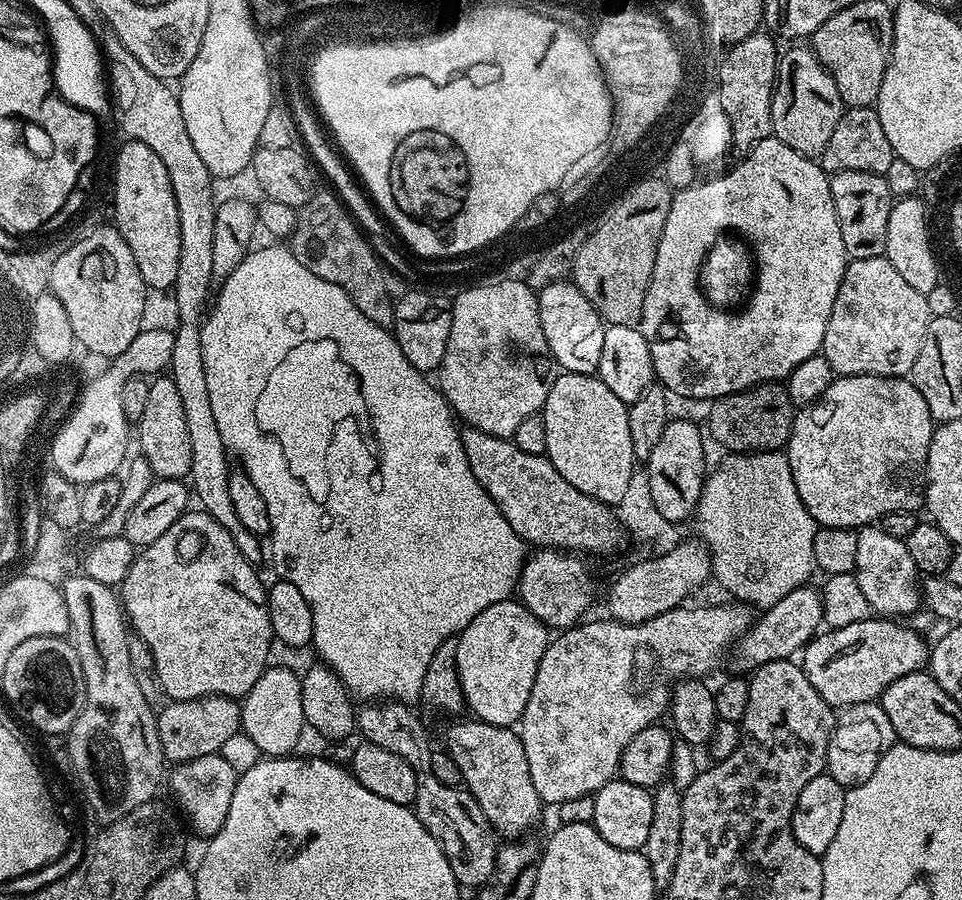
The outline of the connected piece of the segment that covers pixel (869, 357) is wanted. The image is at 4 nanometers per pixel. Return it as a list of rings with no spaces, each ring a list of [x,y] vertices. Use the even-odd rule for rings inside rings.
[[[887,255],[875,256],[874,258],[862,258],[861,260],[849,260],[847,268],[844,269],[844,277],[842,278],[842,286],[838,286],[838,298],[834,298],[834,306],[830,310],[830,318],[826,326],[826,334],[822,345],[822,355],[826,358],[826,362],[830,362],[833,373],[836,376],[898,376],[907,377],[912,371],[914,362],[918,358],[918,350],[922,350],[922,342],[926,338],[926,330],[930,313],[927,308],[927,298],[925,293],[914,290],[914,286],[910,286],[910,282],[906,282],[906,278],[902,278],[902,274],[898,274],[898,270],[894,270],[894,266],[889,262]]]

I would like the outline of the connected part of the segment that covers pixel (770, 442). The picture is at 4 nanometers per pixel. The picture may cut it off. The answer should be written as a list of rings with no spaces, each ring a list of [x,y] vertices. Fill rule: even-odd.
[[[783,383],[758,384],[734,394],[718,396],[707,405],[706,432],[732,454],[775,452],[783,449],[792,433],[794,405]]]

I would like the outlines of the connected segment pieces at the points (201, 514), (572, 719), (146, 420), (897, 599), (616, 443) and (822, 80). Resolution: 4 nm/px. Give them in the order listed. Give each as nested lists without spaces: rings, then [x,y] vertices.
[[[189,510],[181,514],[177,521],[162,534],[162,538],[158,538],[152,544],[147,545],[130,566],[128,576],[122,585],[122,605],[125,613],[130,617],[131,627],[139,638],[144,640],[150,651],[152,651],[154,666],[157,668],[159,677],[162,678],[162,684],[166,686],[166,694],[172,700],[189,700],[195,696],[215,696],[217,694],[233,698],[243,698],[252,689],[254,682],[258,682],[258,678],[266,667],[260,663],[260,660],[263,660],[266,664],[270,660],[264,654],[264,648],[270,652],[273,651],[274,637],[272,627],[270,626],[270,618],[268,617],[266,584],[260,581],[260,576],[254,569],[256,569],[254,564],[240,553],[238,546],[235,545],[233,538],[227,530],[210,513],[203,510],[197,510],[197,512]]]
[[[743,602],[720,604],[717,608],[688,608],[681,606],[672,608],[666,614],[658,614],[641,624],[623,624],[620,620],[605,618],[605,620],[592,620],[589,624],[577,623],[575,628],[566,628],[559,633],[560,636],[551,641],[548,649],[542,654],[542,662],[538,662],[538,674],[534,674],[534,686],[530,690],[530,698],[526,702],[526,710],[520,715],[518,731],[520,741],[526,750],[526,762],[530,762],[530,778],[534,778],[534,790],[538,790],[541,801],[545,805],[559,806],[562,802],[570,802],[570,798],[592,796],[603,784],[609,784],[620,771],[620,759],[630,746],[630,738],[642,730],[653,727],[660,715],[667,713],[670,708],[670,683],[681,678],[704,678],[707,672],[716,668],[724,648],[731,649],[745,632],[751,629],[754,623],[753,609]]]
[[[168,374],[158,377],[144,396],[144,409],[140,412],[139,455],[149,464],[151,475],[162,480],[184,480],[191,470],[191,446],[186,414],[181,395]]]
[[[865,526],[856,532],[856,537],[858,562],[854,575],[870,608],[884,618],[911,617],[921,607],[922,588],[907,543],[898,538],[890,538],[890,534],[878,526]]]
[[[561,371],[553,379],[542,409],[546,422],[546,455],[554,470],[558,470],[558,474],[562,474],[570,486],[578,486],[582,494],[590,494],[590,498],[598,498],[598,502],[609,506],[619,504],[630,485],[633,472],[638,468],[628,407],[618,398],[618,394],[614,394],[614,390],[610,390],[610,386],[606,386],[606,382],[600,380],[599,375]]]
[[[811,47],[792,48],[779,57],[776,65],[776,84],[772,88],[772,136],[781,140],[790,150],[809,158],[818,158],[826,150],[830,138],[834,135],[834,126],[842,118],[845,102],[838,94],[838,86],[816,58]]]

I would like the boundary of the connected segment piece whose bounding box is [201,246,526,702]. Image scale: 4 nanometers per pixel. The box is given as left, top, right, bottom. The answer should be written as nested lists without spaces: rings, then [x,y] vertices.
[[[288,246],[260,248],[257,252],[254,252],[254,250],[249,251],[239,266],[222,281],[219,288],[220,293],[216,296],[216,305],[213,308],[211,305],[201,330],[202,362],[205,366],[210,407],[213,410],[214,421],[217,422],[218,430],[221,432],[221,438],[226,441],[227,447],[233,453],[236,451],[238,459],[244,460],[244,464],[242,464],[243,472],[248,475],[250,482],[254,482],[254,486],[258,486],[258,494],[262,494],[262,498],[266,502],[266,510],[270,514],[270,522],[272,523],[270,533],[272,560],[276,563],[277,570],[280,571],[279,575],[285,580],[294,582],[294,586],[298,586],[298,591],[305,596],[306,602],[310,602],[310,614],[314,614],[314,634],[312,635],[311,647],[316,648],[317,654],[321,656],[317,657],[327,667],[333,668],[340,675],[340,680],[347,686],[353,697],[360,699],[361,696],[364,702],[419,701],[427,667],[442,642],[460,633],[470,621],[478,618],[478,614],[482,614],[482,610],[486,610],[486,606],[494,606],[498,602],[507,600],[517,591],[520,583],[520,571],[522,571],[526,563],[525,541],[521,540],[520,535],[510,526],[510,522],[506,522],[502,510],[498,510],[498,506],[492,501],[487,490],[480,485],[478,478],[474,478],[474,474],[470,470],[470,462],[466,458],[466,450],[460,441],[461,429],[452,425],[454,413],[449,408],[448,402],[444,399],[439,387],[433,381],[431,384],[428,381],[431,379],[425,373],[419,372],[417,368],[410,366],[410,362],[406,362],[406,354],[402,354],[395,335],[389,329],[376,325],[370,318],[366,318],[366,315],[362,314],[361,310],[358,310],[358,306],[355,305],[355,302],[343,289],[333,282],[326,282],[325,279],[318,278],[310,270],[306,270],[306,267],[302,266],[301,262],[298,262]]]

